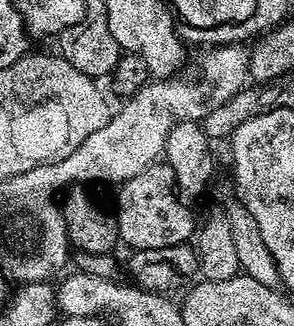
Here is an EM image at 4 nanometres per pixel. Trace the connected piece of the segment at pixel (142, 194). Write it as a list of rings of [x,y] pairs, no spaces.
[[[156,161],[150,163],[148,167],[144,169],[141,173],[137,173],[137,177],[133,177],[132,179],[128,179],[126,183],[122,184],[118,188],[119,191],[119,207],[117,206],[117,218],[119,220],[119,238],[122,240],[124,244],[128,243],[128,248],[134,249],[136,251],[140,251],[141,249],[165,249],[166,247],[173,247],[178,243],[187,243],[188,240],[196,234],[197,231],[197,223],[194,223],[191,220],[191,211],[186,207],[188,204],[184,202],[181,198],[176,185],[175,185],[175,174],[173,173],[173,169],[171,166],[165,161]]]

